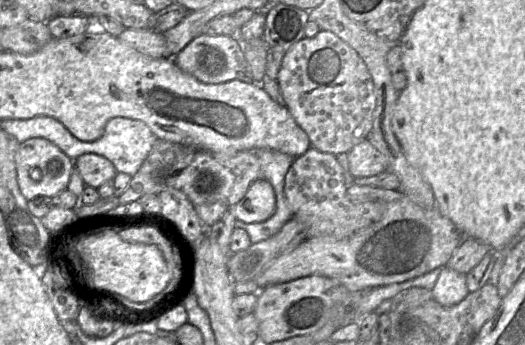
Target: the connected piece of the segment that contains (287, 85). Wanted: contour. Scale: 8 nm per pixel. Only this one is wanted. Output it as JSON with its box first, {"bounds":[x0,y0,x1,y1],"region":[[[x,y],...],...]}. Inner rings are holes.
{"bounds":[277,30,376,155],"region":[[[320,30],[313,38],[303,38],[286,50],[277,77],[285,106],[308,135],[317,150],[338,155],[348,153],[368,138],[373,126],[376,96],[372,77],[359,54],[333,32]]]}

